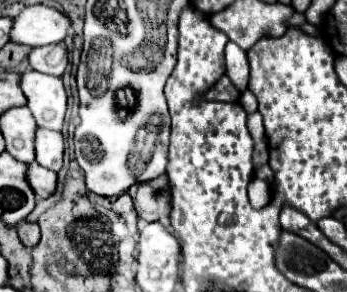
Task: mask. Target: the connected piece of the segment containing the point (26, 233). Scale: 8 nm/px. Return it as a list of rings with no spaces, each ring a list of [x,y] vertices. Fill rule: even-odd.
[[[21,222],[17,226],[17,234],[19,234],[19,240],[23,242],[23,246],[33,248],[39,240],[39,226],[35,222]]]

